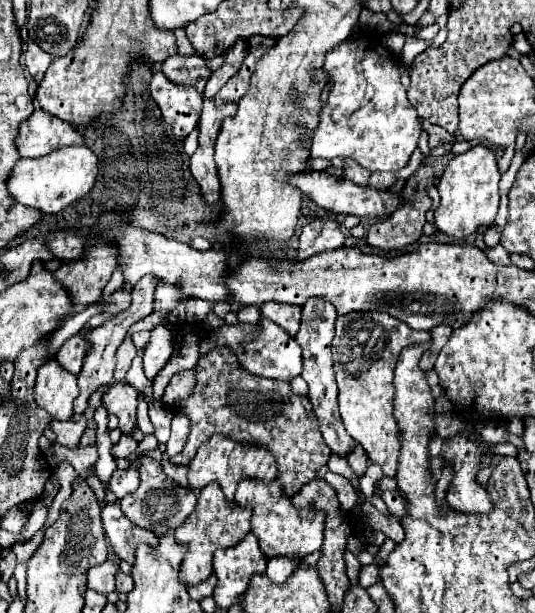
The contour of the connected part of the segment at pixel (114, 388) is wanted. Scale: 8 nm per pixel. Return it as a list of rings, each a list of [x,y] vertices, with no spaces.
[[[114,381],[102,393],[102,405],[108,413],[114,413],[120,419],[120,429],[124,435],[130,435],[132,427],[136,425],[136,401],[138,391],[128,385],[126,381]]]

